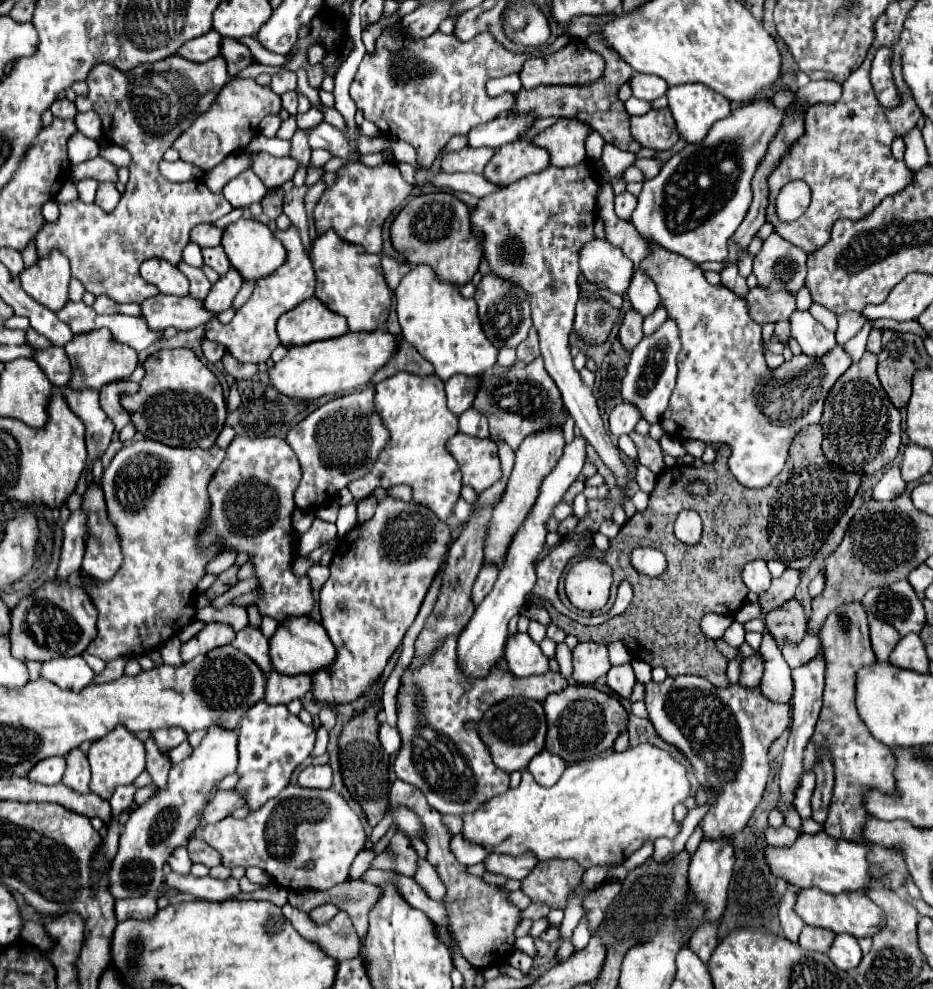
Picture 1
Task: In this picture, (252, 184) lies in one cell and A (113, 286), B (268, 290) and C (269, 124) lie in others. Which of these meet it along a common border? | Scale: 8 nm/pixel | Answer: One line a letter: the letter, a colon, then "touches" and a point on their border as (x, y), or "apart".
A: touches (227, 200)
B: apart
C: apart

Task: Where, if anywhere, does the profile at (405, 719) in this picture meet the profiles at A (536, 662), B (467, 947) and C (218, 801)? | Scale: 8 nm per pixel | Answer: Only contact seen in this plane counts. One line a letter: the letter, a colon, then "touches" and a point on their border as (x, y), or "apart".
A: touches (525, 676)
B: touches (423, 795)
C: apart

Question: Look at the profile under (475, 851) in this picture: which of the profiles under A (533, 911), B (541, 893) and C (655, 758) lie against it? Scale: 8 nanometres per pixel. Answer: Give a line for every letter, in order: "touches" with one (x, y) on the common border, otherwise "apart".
A: apart
B: apart
C: touches (474, 843)

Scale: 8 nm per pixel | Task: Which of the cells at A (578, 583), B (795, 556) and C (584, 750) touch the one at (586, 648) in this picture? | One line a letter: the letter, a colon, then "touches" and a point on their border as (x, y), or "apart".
A: apart
B: touches (593, 641)
C: touches (584, 683)

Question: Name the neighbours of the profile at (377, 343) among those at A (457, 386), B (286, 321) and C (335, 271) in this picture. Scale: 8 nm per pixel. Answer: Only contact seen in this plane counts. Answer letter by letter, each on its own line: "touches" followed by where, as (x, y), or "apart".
A: apart
B: touches (318, 340)
C: touches (365, 330)

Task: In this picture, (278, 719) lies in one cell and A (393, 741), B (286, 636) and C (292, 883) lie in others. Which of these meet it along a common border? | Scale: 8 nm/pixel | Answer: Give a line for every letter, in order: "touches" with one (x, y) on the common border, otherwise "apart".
A: apart
B: apart
C: touches (269, 799)

